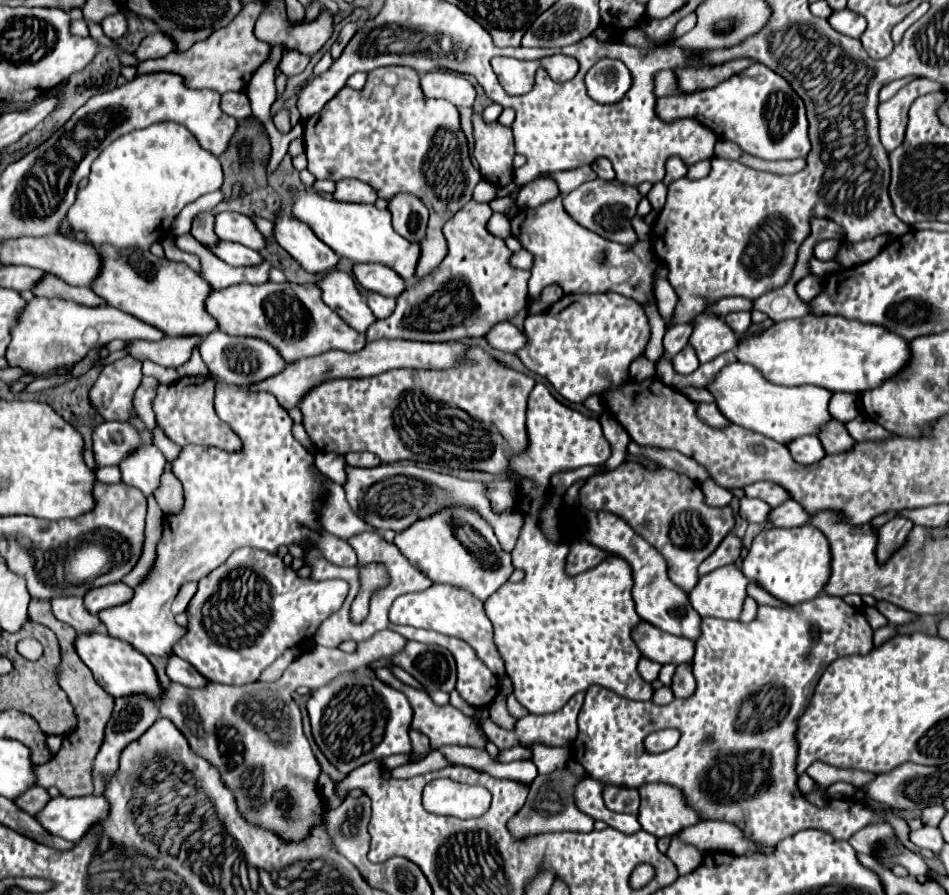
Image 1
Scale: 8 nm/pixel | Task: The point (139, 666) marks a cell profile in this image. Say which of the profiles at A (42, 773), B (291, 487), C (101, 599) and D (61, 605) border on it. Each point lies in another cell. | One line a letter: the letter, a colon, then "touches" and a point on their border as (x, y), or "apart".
A: touches (89, 668)
B: touches (127, 642)
C: apart
D: touches (88, 631)

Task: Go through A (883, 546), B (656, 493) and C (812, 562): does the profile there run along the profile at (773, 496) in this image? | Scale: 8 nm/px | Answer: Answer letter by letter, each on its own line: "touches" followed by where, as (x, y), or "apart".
A: apart
B: apart
C: apart

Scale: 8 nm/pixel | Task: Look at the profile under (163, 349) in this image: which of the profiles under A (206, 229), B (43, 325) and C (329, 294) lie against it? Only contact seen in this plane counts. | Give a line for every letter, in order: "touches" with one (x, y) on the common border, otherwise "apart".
A: apart
B: touches (146, 340)
C: apart

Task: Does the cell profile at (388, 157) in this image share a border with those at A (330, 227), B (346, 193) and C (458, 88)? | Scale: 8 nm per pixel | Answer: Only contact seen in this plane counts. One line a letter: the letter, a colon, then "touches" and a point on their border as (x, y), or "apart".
A: touches (418, 260)
B: touches (361, 182)
C: touches (434, 98)

